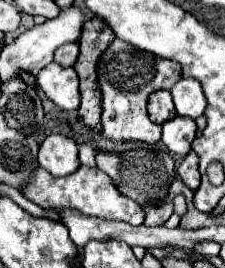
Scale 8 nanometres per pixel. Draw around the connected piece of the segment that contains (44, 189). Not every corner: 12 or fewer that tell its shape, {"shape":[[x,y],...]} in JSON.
{"shape":[[37,167],[23,197],[45,209],[143,224],[145,213],[97,167]]}

